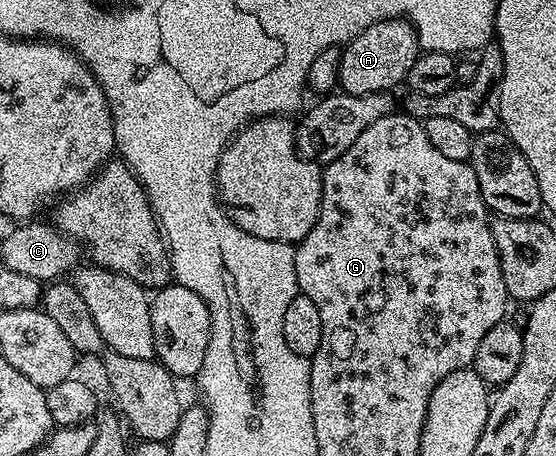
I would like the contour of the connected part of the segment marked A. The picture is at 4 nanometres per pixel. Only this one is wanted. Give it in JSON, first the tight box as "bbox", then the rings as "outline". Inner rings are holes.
{"bbox":[338,19,421,94],"outline":[[[387,19],[364,29],[358,37],[345,43],[340,53],[338,87],[346,94],[389,92],[398,83],[403,84],[414,61],[420,54],[421,45],[417,33],[407,19]]]}

